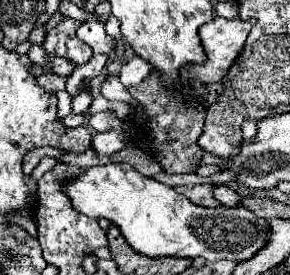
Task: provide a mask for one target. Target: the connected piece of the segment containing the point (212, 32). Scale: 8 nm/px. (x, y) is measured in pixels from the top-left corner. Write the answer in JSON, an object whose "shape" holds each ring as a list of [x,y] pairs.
{"shape":[[[214,18],[210,24],[204,24],[200,28],[200,36],[202,36],[202,46],[204,46],[204,52],[206,52],[206,60],[202,64],[188,64],[180,70],[180,78],[178,82],[180,84],[186,84],[190,80],[198,80],[202,84],[210,84],[210,82],[218,82],[224,78],[224,74],[228,72],[228,68],[232,66],[232,62],[236,60],[236,56],[240,54],[244,42],[246,42],[246,36],[250,34],[250,28],[254,26],[254,20],[240,20],[240,18],[232,18],[232,20],[226,20],[226,18]]]}

